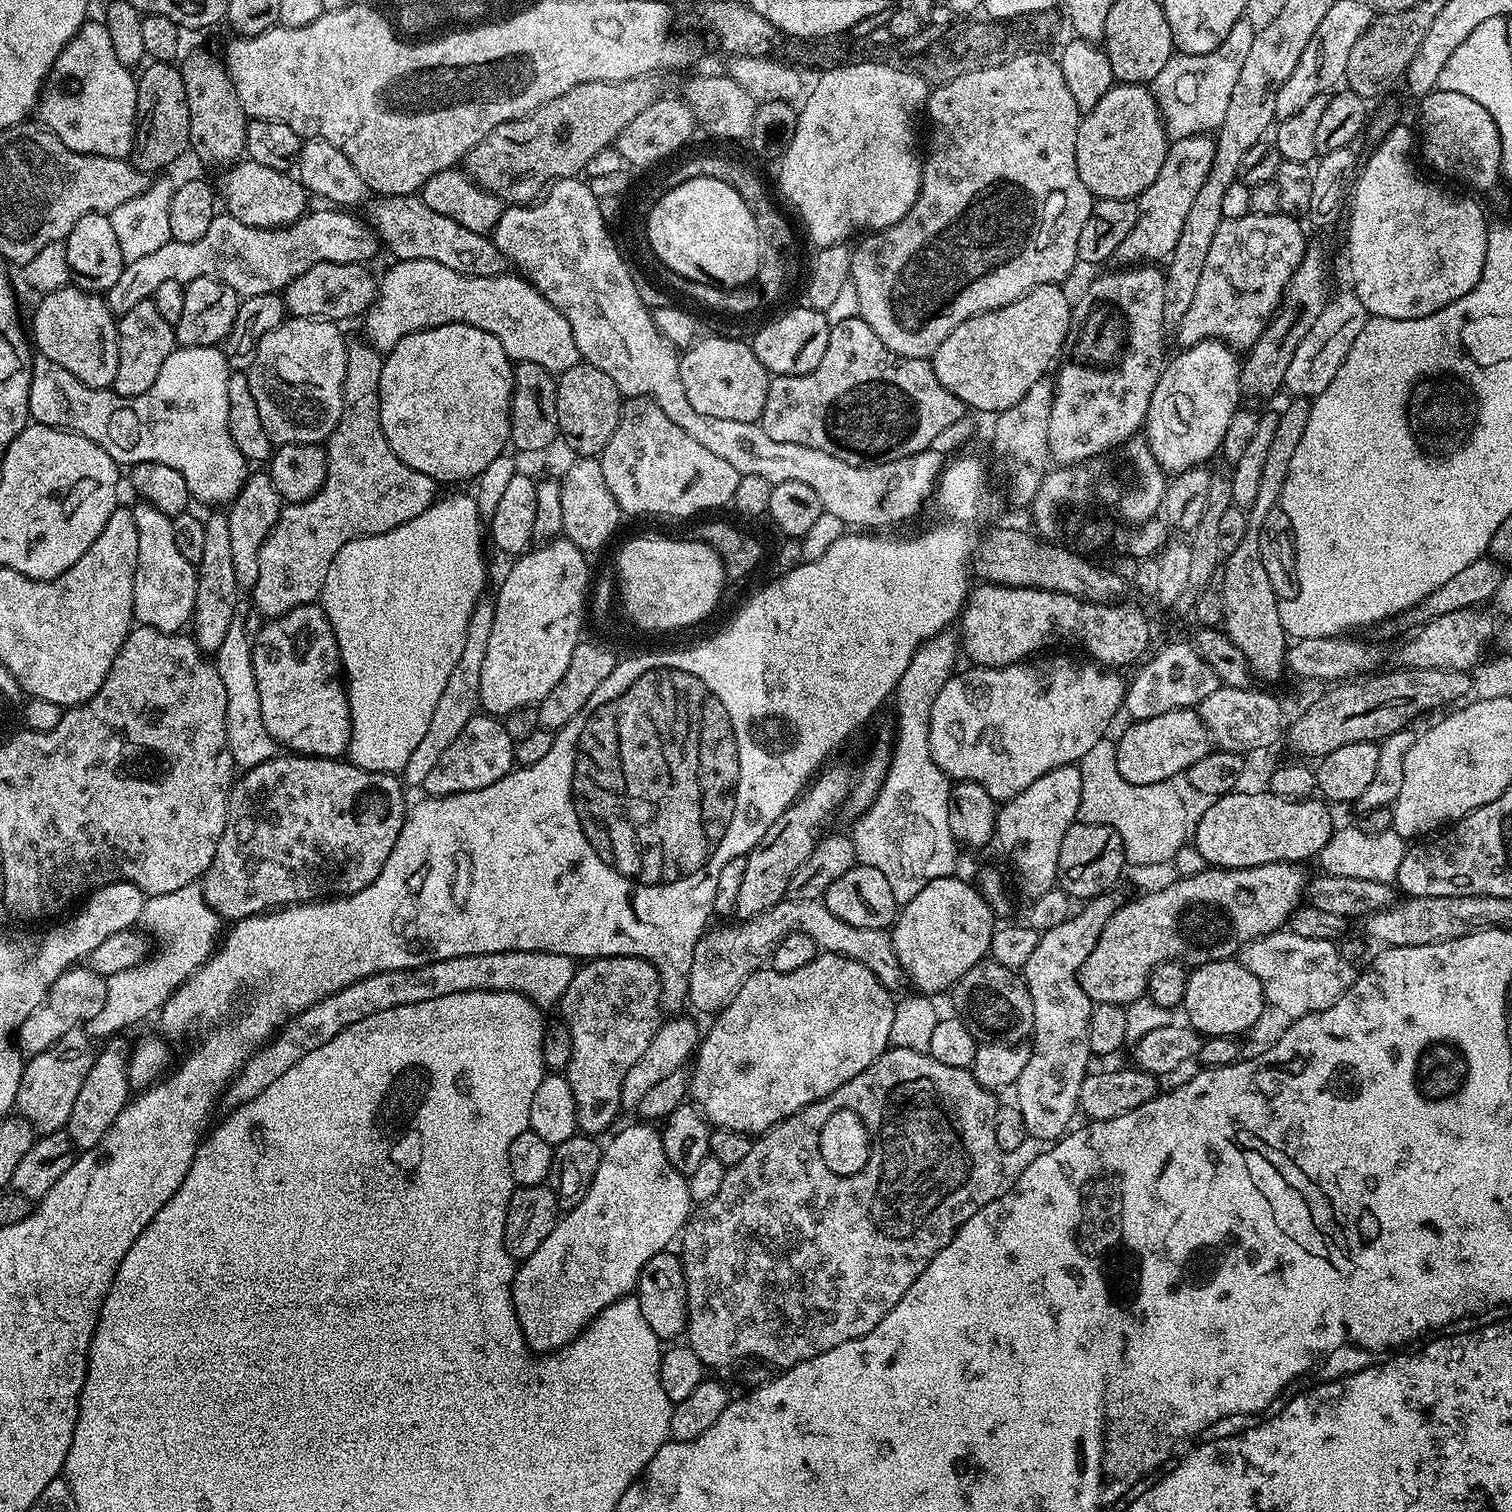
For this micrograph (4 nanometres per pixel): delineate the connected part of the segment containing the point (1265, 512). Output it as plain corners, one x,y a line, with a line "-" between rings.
1258,488
1257,497
1246,510
1248,513
1245,537
1236,550
1227,553
1222,566
1220,587
1223,590
1223,629
1246,656
1253,675
1266,682
1276,681
1285,673
1288,635
1281,624
1279,597
1274,594
1266,566
1262,563
1259,534
1269,517
1270,510
1279,505
1281,494
1272,488

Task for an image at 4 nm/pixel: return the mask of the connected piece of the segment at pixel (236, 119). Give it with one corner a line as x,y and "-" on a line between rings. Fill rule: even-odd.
196,52
179,65
182,82
186,86
186,102
190,114
190,134
188,143
191,151
204,164
224,164
231,166
245,155
246,128
249,117
244,115
244,107
238,102
227,67
220,64
208,52

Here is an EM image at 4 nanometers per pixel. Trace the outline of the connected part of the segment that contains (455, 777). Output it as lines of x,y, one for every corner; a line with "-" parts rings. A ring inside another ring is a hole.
477,714
466,722
466,726
462,726
462,734
458,734
458,738
446,746
446,751
442,753
442,758
438,758
434,770
430,770
422,788
432,798
482,790
501,780
513,768
514,742
510,734
506,734
503,719
491,714

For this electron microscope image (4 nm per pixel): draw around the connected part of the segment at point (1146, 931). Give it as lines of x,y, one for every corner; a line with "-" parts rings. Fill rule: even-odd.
1274,862
1253,868
1205,867
1205,872
1184,876
1157,892
1148,892
1129,904
1121,903
1106,922
1106,930
1098,938
1098,946
1090,950
1090,958
1080,967
1080,985
1093,1005
1112,1003
1127,1006
1143,997
1148,990
1148,975
1167,960
1178,960
1185,966
1209,964
1215,960
1230,960
1243,945
1254,938
1279,932
1287,925
1293,912
1301,907
1310,883
1310,876
1299,863

